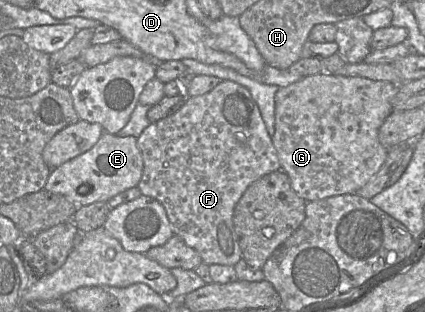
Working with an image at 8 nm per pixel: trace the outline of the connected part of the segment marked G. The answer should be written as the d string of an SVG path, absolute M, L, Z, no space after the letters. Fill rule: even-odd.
M324 71L320 74L303 77L299 81L278 90L275 95L275 134L272 137L272 142L277 150L281 170L288 175L291 187L299 197L309 202L354 193L376 175L388 154L388 149L378 140L379 128L393 112L392 101L399 91L399 86L400 84L394 84L389 81L376 81L364 77L348 77Z

